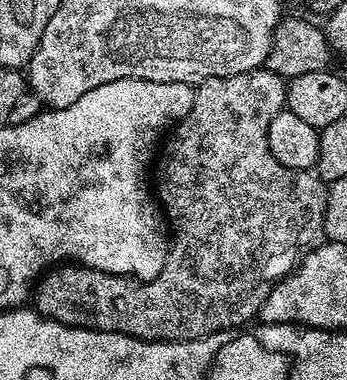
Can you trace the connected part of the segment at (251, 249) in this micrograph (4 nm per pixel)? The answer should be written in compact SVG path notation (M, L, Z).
M260 68L241 72L224 78L206 78L204 82L195 86L195 103L193 108L170 131L169 137L162 143L161 153L153 166L153 190L157 195L157 201L169 223L169 249L165 268L151 282L136 282L127 276L106 274L100 270L94 270L82 264L59 264L48 269L36 281L33 287L33 309L43 318L51 318L66 326L75 326L78 330L98 330L105 334L124 334L140 338L146 342L192 342L211 338L222 330L234 331L243 328L251 317L258 315L263 309L265 300L269 296L271 287L290 274L298 266L299 262L310 250L316 250L325 241L323 233L323 221L325 220L325 208L327 207L328 187L318 173L311 170L294 170L285 168L269 152L267 133L269 122L277 112L284 110L287 104L287 82L280 74L274 74L272 70Z

